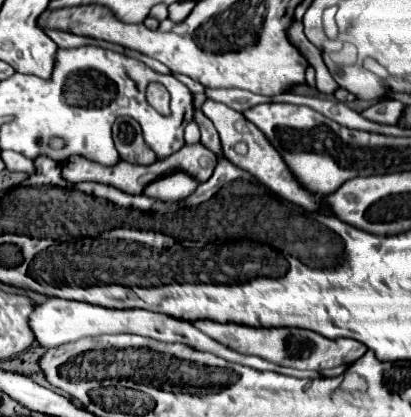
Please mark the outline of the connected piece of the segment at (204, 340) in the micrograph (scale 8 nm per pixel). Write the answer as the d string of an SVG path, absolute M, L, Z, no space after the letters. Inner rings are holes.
M49 297L45 303L37 305L33 309L33 313L29 315L29 329L33 331L35 341L41 347L55 347L55 345L71 343L71 341L77 341L77 339L83 339L83 337L105 335L105 333L135 333L135 335L141 335L141 337L163 341L163 343L183 343L183 345L187 345L191 349L207 351L207 353L213 353L217 357L223 357L225 361L247 365L247 367L253 367L257 371L275 371L275 373L297 377L297 379L321 379L323 377L319 371L287 369L287 367L275 365L271 361L265 361L261 357L241 355L241 353L237 353L233 349L227 349L225 345L219 345L217 341L213 341L211 337L207 337L205 333L201 333L199 329L195 329L187 321L175 321L173 317L163 317L161 313L151 313L151 311L143 311L143 309L129 309L129 311L99 309L97 305L87 305L87 303L79 303L79 301L63 301L63 299Z

